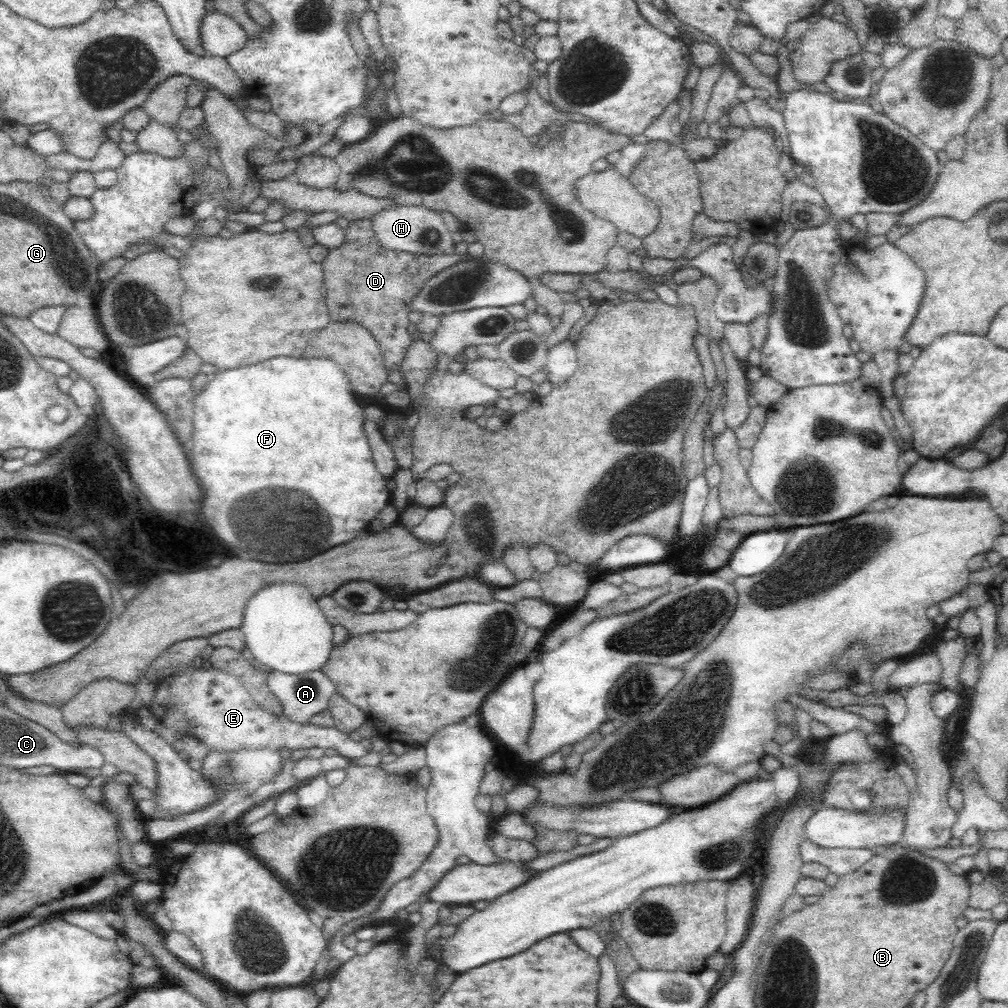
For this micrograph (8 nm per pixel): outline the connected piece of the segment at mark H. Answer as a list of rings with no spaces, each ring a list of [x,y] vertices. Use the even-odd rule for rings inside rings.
[[[396,205],[379,210],[371,221],[375,237],[384,248],[426,256],[453,252],[455,243],[452,242],[450,230],[437,211],[423,206]]]

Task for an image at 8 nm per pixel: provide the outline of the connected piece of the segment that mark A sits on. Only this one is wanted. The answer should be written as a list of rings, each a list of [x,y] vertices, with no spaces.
[[[322,669],[295,675],[280,671],[270,672],[267,685],[282,705],[282,716],[298,724],[308,724],[316,714],[327,709],[330,697],[335,693],[334,683]]]

